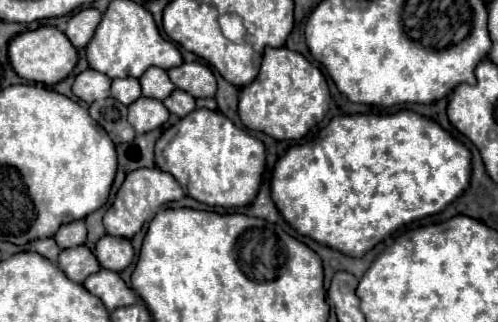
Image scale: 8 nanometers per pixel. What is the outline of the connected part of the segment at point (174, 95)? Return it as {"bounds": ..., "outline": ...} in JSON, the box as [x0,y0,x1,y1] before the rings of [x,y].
{"bounds":[164,89,196,117],"outline":[[[174,89],[166,99],[164,99],[166,107],[170,113],[178,115],[178,117],[186,117],[190,111],[194,111],[196,103],[194,103],[194,97],[182,89]]]}

